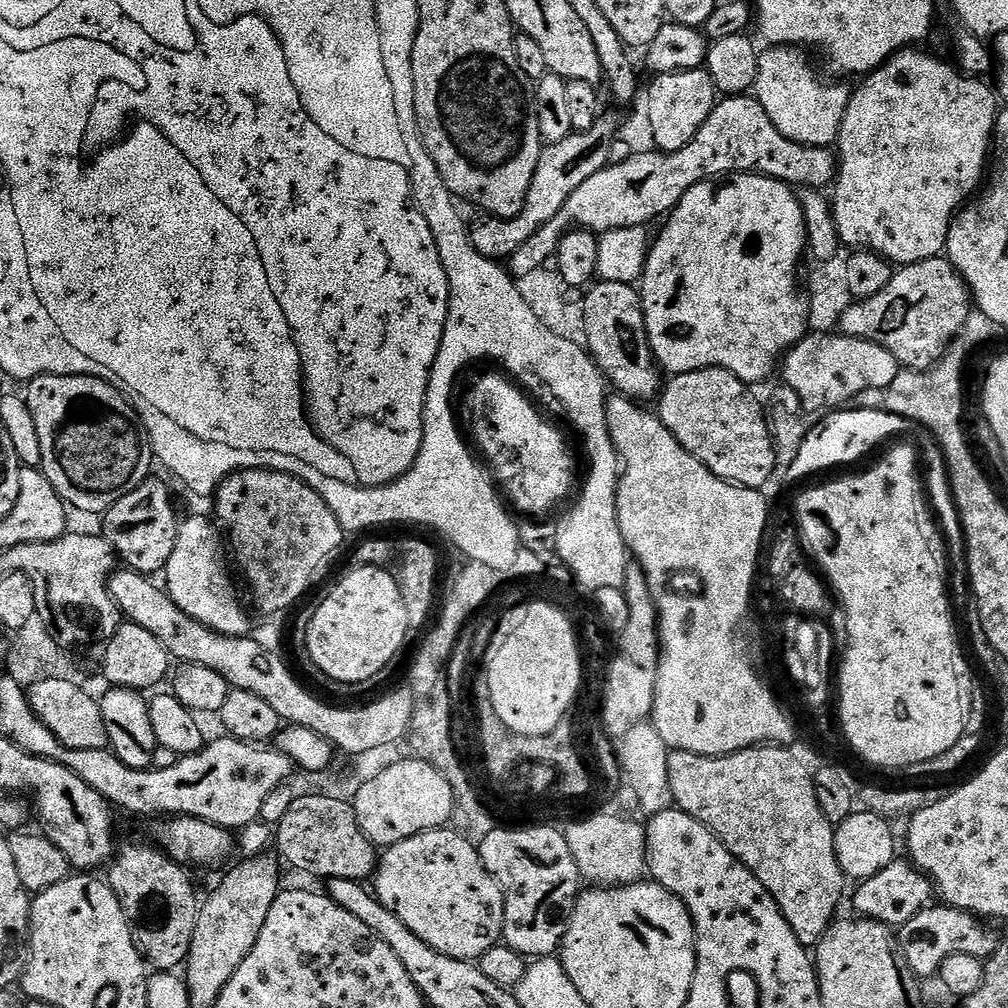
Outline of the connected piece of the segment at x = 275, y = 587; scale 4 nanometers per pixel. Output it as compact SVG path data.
M246 468L243 472L235 472L226 477L216 489L215 500L215 519L226 533L231 555L234 560L236 555L252 587L252 596L257 606L268 612L264 614L284 614L291 604L298 603L307 594L316 571L339 550L340 543L346 539L344 527L338 522L334 510L326 506L324 499L309 484L284 472L273 472L270 468Z

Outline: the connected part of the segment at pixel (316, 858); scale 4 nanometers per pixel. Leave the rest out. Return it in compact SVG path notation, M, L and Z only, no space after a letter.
M319 794L297 795L293 805L274 828L274 848L283 863L308 876L324 876L333 880L341 876L351 880L367 881L378 865L378 848L362 834L356 810L352 804L338 802Z

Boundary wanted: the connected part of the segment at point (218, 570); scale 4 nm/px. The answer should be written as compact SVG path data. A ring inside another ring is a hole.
M204 516L180 520L178 538L174 542L174 554L170 554L170 562L166 569L166 591L168 597L183 612L190 614L190 618L202 622L202 626L218 634L247 636L254 624L253 621L248 621L248 612L236 593L236 584L232 581L231 574L228 573L229 557L226 555L226 544L222 539L221 529L209 520Z

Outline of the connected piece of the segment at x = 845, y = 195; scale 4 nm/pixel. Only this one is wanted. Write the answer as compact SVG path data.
M924 50L897 52L881 68L877 68L876 71L869 72L867 76L863 77L861 84L864 85L857 92L855 89L849 95L846 114L842 118L838 137L838 171L834 187L830 192L832 217L836 223L836 232L840 236L841 245L848 247L849 244L849 249L852 250L874 252L877 256L884 257L885 260L896 266L917 264L941 255L945 251L948 243L948 227L953 222L954 213L977 191L976 183L979 182L980 175L984 172L984 159L990 156L990 145L994 140L994 108L992 112L992 103L997 103L997 93L993 89L991 92L984 85L987 83L969 82L962 75L959 67L952 65L951 68L946 61L939 60L936 56L927 56L926 53L920 51Z

